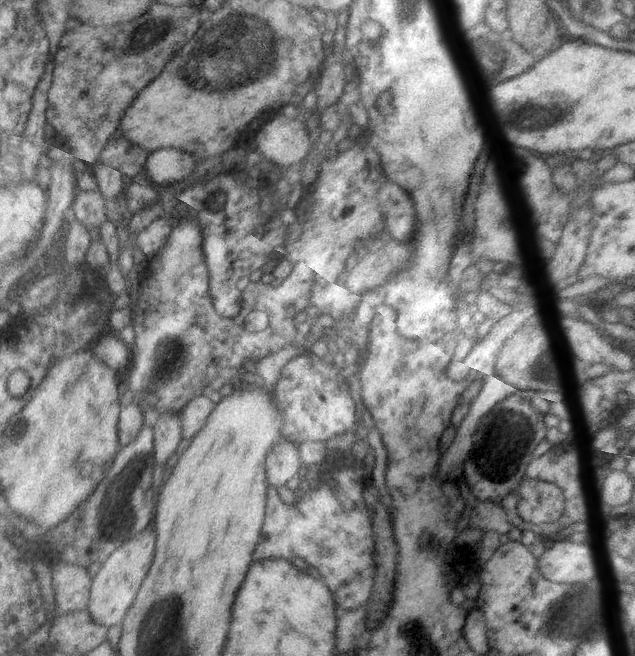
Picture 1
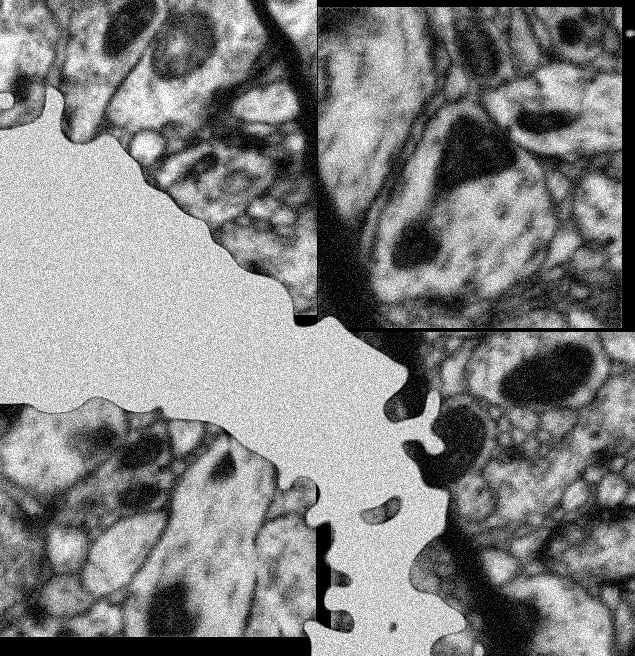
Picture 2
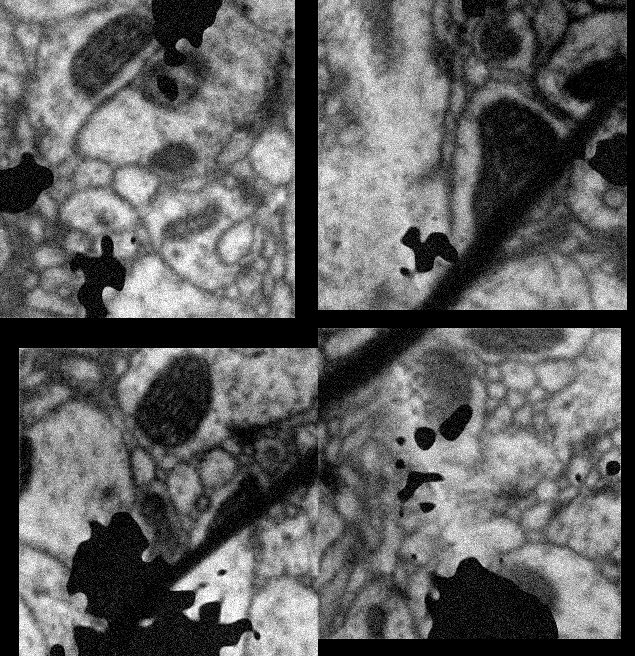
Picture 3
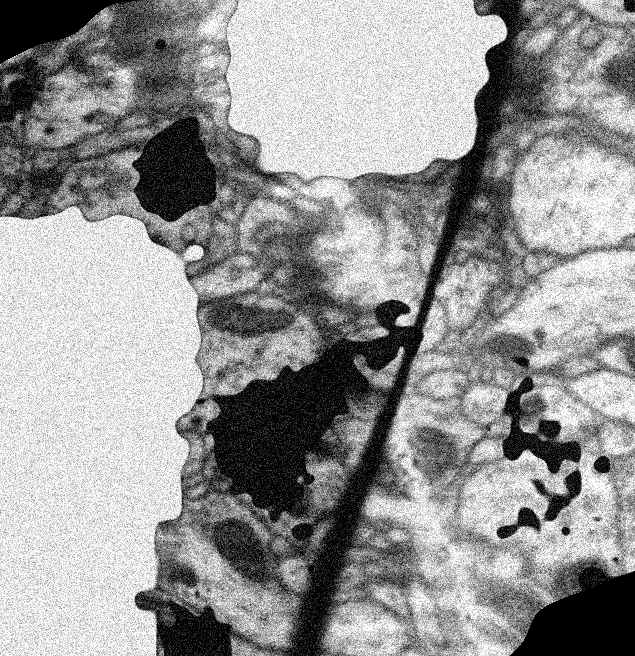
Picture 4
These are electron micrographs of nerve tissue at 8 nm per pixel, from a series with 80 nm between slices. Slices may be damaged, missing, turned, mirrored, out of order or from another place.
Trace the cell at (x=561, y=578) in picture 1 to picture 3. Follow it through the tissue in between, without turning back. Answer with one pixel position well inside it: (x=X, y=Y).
(x=502, y=535)

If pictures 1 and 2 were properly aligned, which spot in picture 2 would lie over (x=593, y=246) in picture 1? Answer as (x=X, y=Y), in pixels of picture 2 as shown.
(x=591, y=232)

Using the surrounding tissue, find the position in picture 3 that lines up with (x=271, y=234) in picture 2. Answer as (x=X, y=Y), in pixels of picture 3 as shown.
(x=248, y=307)

